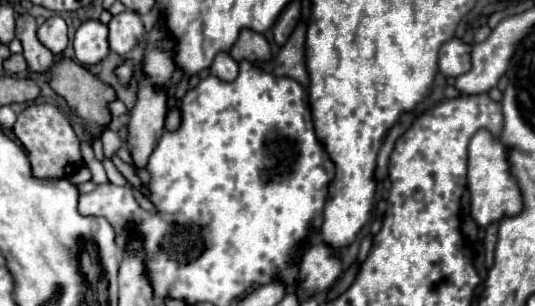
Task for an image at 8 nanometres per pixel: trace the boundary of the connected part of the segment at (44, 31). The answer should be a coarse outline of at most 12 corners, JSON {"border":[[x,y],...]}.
{"border":[[53,16],[37,36],[53,54],[67,46],[67,24]]}

